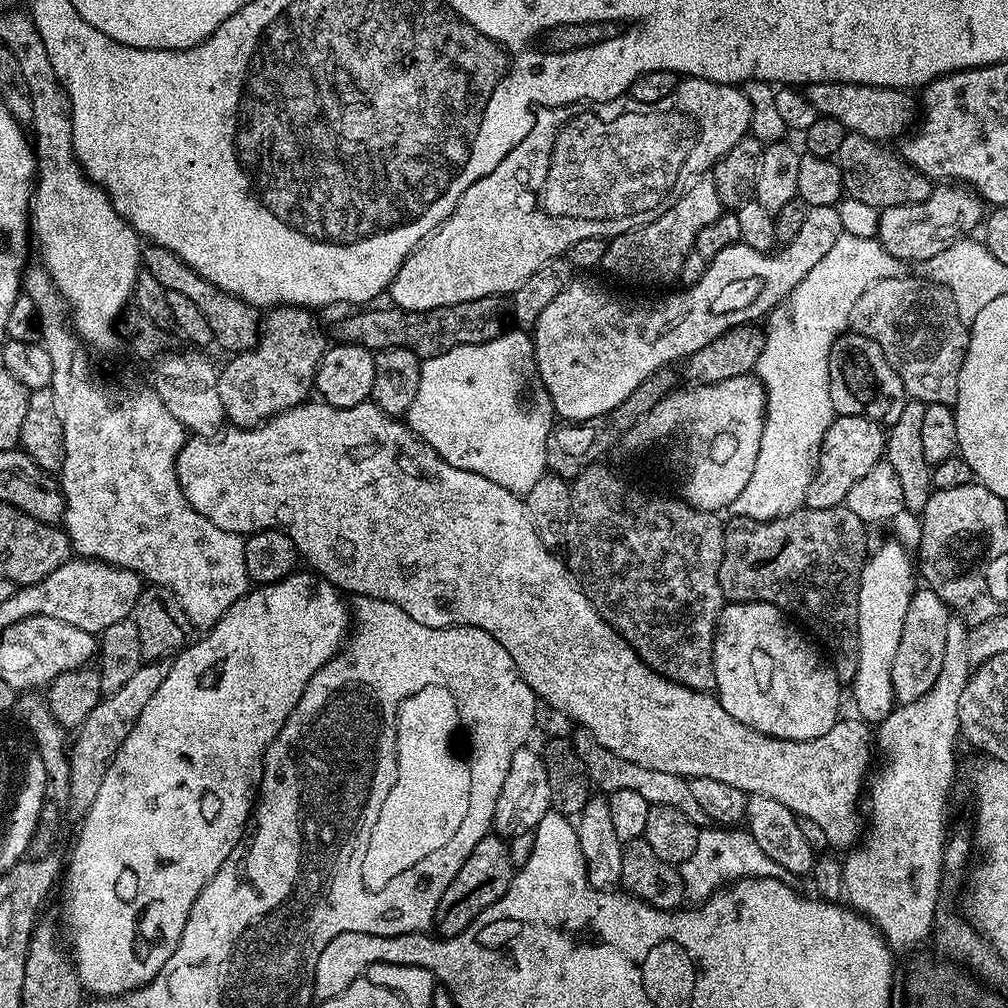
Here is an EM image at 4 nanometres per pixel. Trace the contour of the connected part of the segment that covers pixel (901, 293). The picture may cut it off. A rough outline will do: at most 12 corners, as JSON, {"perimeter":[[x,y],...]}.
{"perimeter":[[919,275],[870,285],[850,328],[904,391],[952,406],[970,328]]}

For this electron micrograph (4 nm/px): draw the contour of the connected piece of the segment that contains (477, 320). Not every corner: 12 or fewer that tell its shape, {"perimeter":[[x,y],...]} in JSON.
{"perimeter":[[499,296],[353,311],[335,339],[426,361],[506,328]]}

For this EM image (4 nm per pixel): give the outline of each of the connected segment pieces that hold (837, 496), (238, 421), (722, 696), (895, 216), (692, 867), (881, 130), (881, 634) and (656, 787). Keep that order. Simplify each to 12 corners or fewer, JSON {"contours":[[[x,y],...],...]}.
{"contours":[[[837,415],[807,507],[841,507],[881,463],[885,429]],[[267,309],[219,369],[224,415],[255,428],[303,404],[326,351],[309,309]],[[766,602],[725,603],[712,661],[726,714],[822,738],[842,685]],[[967,187],[883,209],[876,236],[894,258],[923,262],[981,227]],[[701,829],[678,867],[703,903],[733,880],[788,874],[747,829]],[[806,88],[817,114],[877,142],[903,137],[918,104],[898,88]],[[884,544],[860,575],[855,715],[897,707],[894,654],[918,587],[913,557]],[[587,732],[571,737],[601,793],[638,790],[705,823],[685,777],[618,758]]]}

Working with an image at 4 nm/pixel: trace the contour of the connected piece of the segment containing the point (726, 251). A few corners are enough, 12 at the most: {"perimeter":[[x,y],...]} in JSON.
{"perimeter":[[809,207],[768,260],[743,242],[645,304],[579,278],[538,314],[555,415],[650,374],[763,321],[843,232]]}

